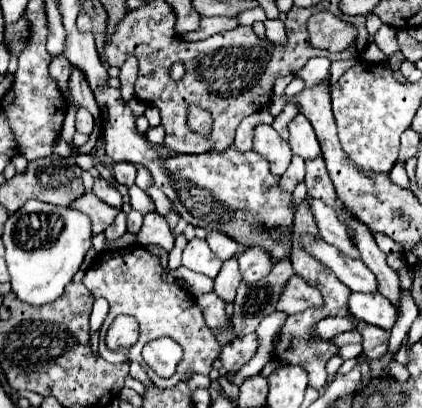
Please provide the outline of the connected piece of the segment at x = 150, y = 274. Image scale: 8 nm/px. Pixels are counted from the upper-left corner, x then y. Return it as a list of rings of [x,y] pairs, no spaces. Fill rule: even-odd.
[[[135,243],[129,245],[127,249],[119,249],[119,251],[111,251],[111,253],[103,253],[87,271],[83,277],[83,285],[95,293],[95,297],[103,297],[109,301],[111,311],[107,315],[101,333],[99,333],[99,355],[109,361],[109,363],[121,363],[121,361],[137,361],[145,373],[151,377],[151,381],[157,387],[169,389],[175,383],[179,383],[183,379],[183,375],[187,373],[201,373],[201,375],[209,375],[213,359],[219,355],[221,345],[215,339],[215,335],[211,333],[211,329],[205,325],[203,321],[203,313],[201,309],[195,305],[191,293],[187,289],[181,289],[177,285],[171,285],[167,281],[163,281],[163,267],[159,263],[159,257],[149,253],[143,245]],[[121,313],[129,313],[133,317],[139,319],[139,341],[129,349],[129,351],[119,351],[113,353],[105,347],[105,333],[111,326],[113,319]],[[157,337],[171,337],[173,341],[177,341],[183,347],[183,359],[177,365],[177,373],[169,379],[157,377],[155,371],[143,361],[141,357],[141,349],[145,343],[157,339]]]

